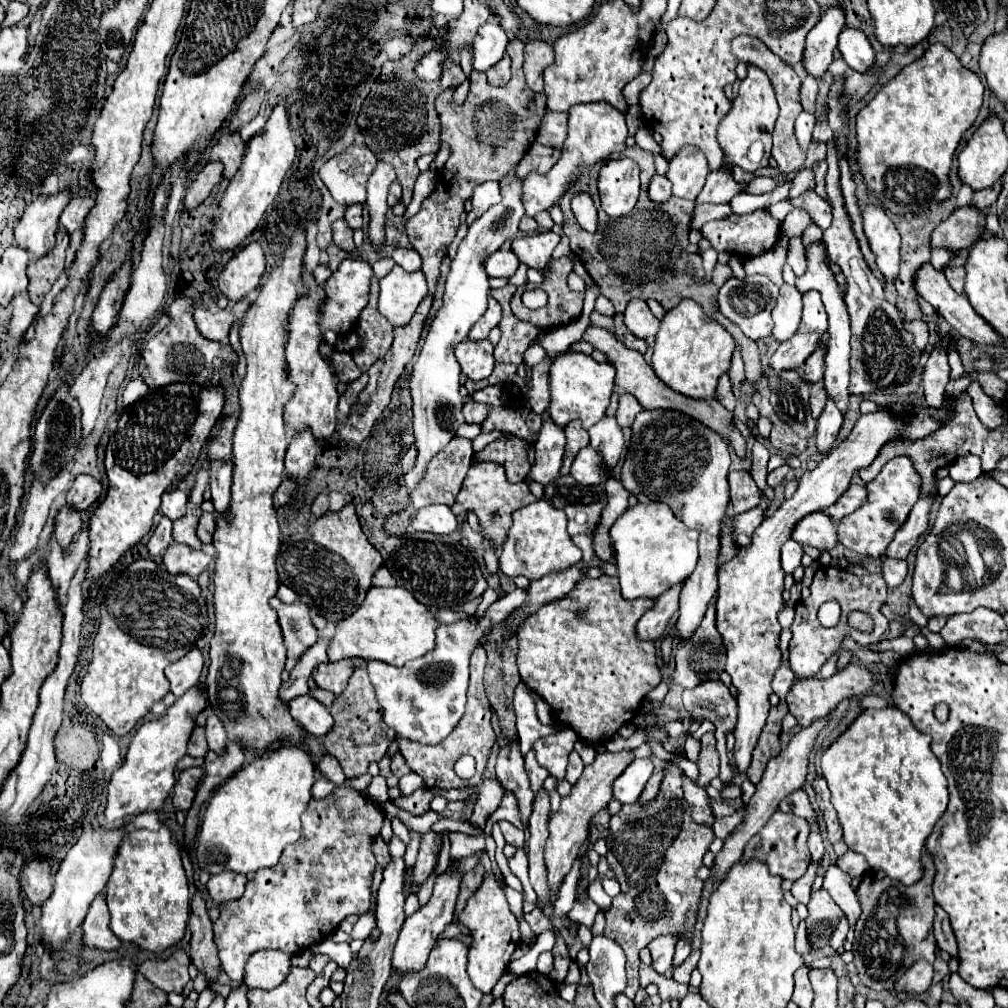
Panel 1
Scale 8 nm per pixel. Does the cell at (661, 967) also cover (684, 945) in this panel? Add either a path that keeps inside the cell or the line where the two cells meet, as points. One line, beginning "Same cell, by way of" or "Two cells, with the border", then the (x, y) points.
Two cells, with the border (673, 966), (673, 958), (675, 955), (676, 945), (679, 936)

